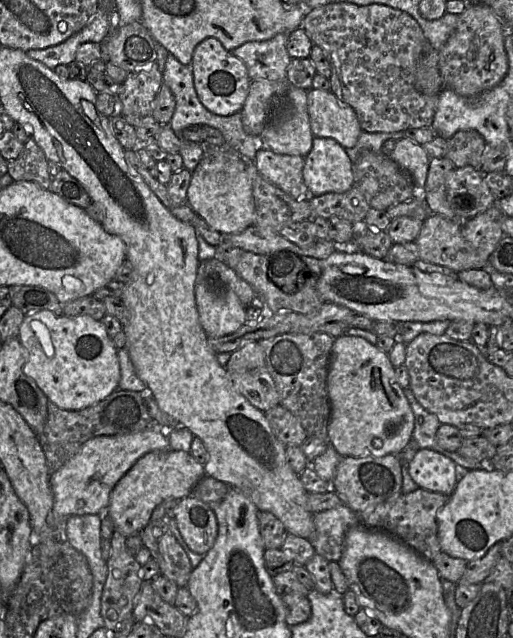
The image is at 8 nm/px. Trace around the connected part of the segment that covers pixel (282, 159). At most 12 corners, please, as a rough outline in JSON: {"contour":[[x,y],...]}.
{"contour":[[260,149],[259,174],[293,199],[311,197],[304,157]]}

